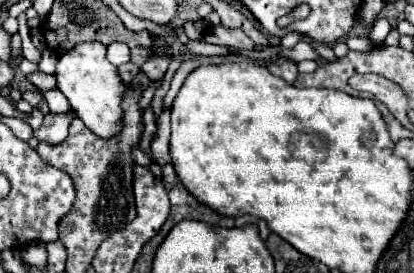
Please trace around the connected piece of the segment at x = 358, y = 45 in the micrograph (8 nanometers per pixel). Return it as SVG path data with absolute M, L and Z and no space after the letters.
M347 37L345 43L349 45L349 49L353 51L359 51L359 53L369 53L373 49L373 43L367 39L367 37Z

